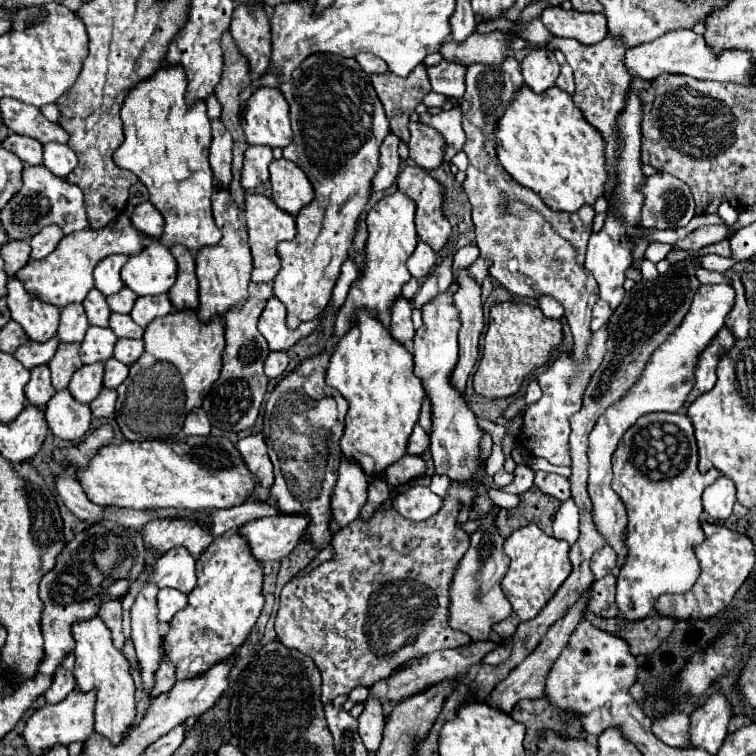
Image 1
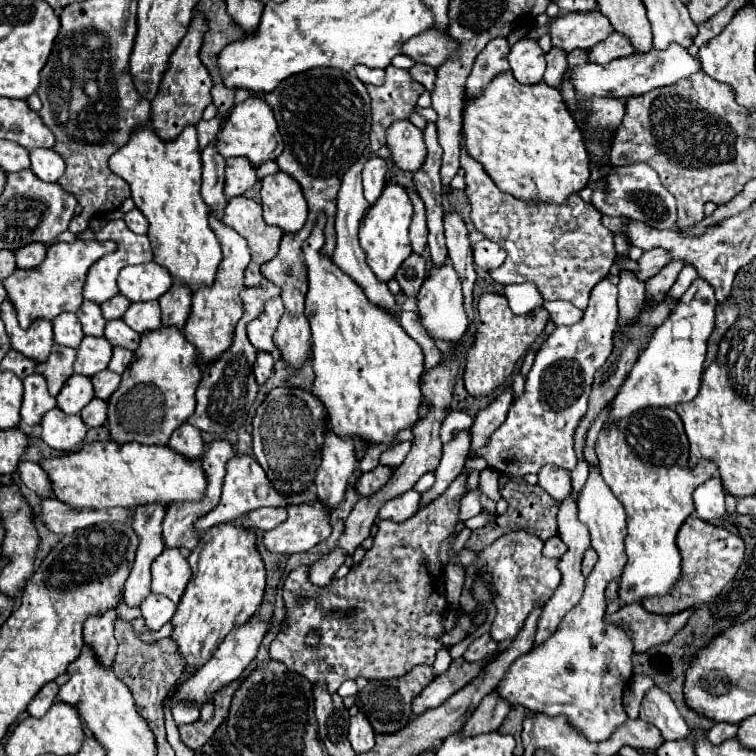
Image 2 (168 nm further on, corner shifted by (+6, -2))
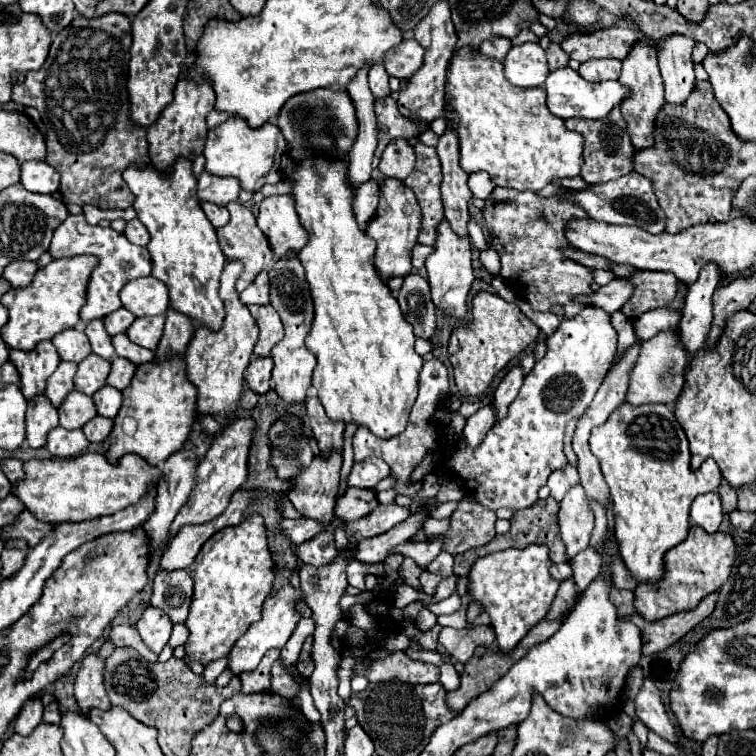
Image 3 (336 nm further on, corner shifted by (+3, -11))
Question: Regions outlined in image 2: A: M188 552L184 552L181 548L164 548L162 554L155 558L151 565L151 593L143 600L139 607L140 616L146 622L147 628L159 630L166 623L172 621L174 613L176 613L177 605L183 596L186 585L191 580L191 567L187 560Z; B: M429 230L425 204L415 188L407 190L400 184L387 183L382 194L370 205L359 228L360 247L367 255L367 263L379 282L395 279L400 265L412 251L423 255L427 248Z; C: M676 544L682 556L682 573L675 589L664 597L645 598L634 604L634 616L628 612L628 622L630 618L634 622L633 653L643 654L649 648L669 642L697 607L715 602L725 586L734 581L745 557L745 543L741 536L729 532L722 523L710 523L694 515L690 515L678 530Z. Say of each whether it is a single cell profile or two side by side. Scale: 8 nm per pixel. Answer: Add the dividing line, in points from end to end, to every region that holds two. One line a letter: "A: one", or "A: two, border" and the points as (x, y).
A: two, border (151, 593), (162, 593), (177, 604)
B: two, border (408, 190), (407, 195), (412, 205), (408, 236), (413, 250)
C: two, border (641, 603), (642, 606), (652, 613), (658, 614), (671, 614), (689, 607), (695, 608)

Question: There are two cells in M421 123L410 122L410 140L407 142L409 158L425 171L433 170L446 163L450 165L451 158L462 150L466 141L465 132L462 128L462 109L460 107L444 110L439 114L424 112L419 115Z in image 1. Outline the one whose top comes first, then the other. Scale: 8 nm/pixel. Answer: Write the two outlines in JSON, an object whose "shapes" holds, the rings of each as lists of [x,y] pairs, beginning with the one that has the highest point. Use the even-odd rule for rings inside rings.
{"shapes":[[[[460,107],[444,110],[439,114],[424,112],[419,115],[419,120],[425,126],[430,126],[442,135],[444,141],[443,163],[450,165],[451,158],[462,150],[466,141],[465,132],[462,128],[462,109]]],[[[409,123],[410,140],[407,142],[409,158],[425,171],[438,168],[443,163],[444,141],[437,130],[425,124]]]]}

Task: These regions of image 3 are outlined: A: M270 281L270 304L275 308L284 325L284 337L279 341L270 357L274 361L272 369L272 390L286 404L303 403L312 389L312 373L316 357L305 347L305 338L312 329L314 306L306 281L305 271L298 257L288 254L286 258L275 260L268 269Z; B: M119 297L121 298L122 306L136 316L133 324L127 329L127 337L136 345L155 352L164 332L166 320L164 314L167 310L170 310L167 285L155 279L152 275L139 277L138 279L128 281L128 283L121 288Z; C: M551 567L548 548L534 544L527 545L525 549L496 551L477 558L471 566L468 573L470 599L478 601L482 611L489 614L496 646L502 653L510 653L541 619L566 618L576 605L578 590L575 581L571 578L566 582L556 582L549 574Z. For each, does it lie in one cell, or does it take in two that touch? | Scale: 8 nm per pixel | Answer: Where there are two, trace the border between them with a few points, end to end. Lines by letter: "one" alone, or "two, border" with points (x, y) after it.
A: one
B: two, border (163, 315), (156, 314), (136, 318)
C: two, border (560, 583), (546, 613), (546, 617)

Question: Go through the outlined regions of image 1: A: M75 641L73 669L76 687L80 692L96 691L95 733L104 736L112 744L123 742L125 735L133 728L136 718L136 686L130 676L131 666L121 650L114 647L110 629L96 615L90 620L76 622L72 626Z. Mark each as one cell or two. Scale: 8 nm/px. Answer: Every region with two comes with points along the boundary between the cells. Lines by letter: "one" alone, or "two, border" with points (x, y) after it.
A: one

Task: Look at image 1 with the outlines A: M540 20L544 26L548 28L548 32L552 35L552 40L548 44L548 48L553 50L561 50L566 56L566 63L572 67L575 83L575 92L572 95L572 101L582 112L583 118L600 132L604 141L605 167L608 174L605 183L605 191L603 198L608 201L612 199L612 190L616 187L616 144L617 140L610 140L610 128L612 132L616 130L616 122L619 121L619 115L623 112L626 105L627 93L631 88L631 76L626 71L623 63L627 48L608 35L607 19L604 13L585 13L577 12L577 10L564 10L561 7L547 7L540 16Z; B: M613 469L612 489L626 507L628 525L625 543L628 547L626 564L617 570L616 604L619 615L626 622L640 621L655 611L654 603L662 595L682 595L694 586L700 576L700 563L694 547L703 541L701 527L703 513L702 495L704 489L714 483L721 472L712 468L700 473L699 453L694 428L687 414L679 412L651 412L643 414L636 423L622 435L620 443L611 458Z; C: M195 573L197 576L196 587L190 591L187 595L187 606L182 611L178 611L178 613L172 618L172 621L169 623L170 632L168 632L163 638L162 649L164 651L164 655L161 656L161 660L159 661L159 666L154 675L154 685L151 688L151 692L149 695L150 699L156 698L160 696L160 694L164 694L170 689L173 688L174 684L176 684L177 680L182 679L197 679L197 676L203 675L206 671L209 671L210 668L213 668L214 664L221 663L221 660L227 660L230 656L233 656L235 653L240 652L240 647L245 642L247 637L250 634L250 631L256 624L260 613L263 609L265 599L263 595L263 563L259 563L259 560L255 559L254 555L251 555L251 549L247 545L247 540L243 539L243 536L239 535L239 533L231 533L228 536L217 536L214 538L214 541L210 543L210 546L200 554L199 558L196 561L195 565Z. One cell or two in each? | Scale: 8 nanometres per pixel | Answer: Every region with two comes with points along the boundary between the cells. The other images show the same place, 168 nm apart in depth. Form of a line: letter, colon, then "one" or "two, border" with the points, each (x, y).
A: two, border (607, 35), (593, 44), (581, 43), (573, 38), (552, 37)
B: one
C: two, border (164, 653), (174, 666), (177, 679)

